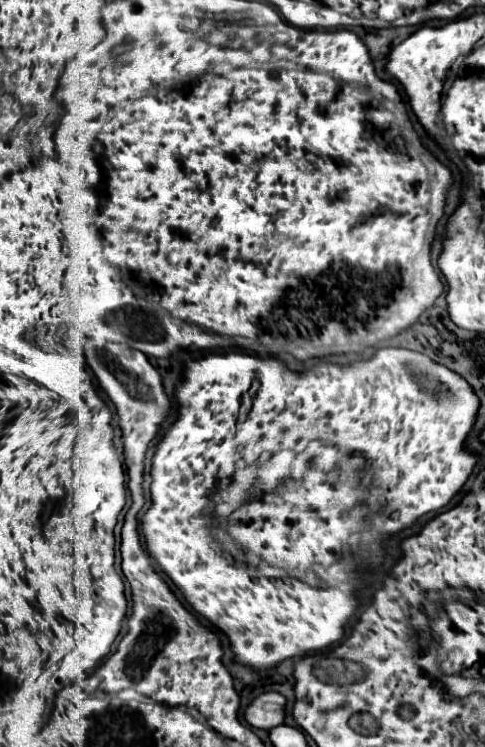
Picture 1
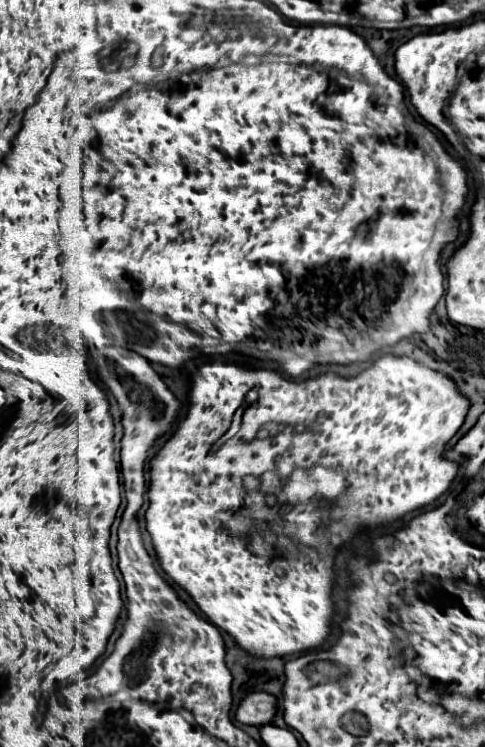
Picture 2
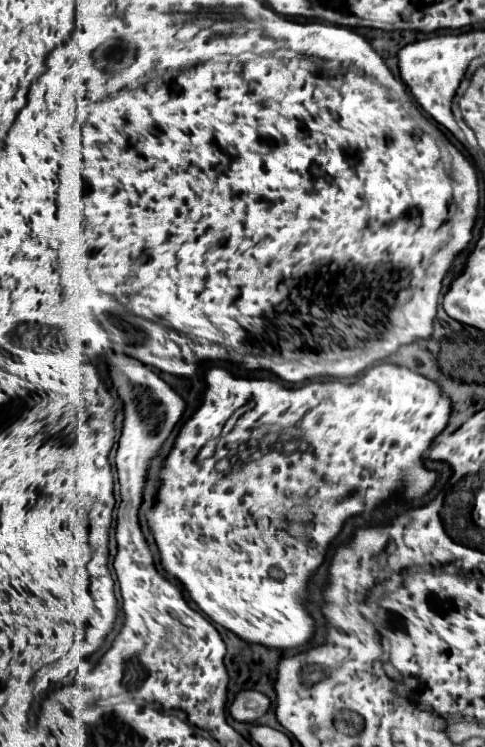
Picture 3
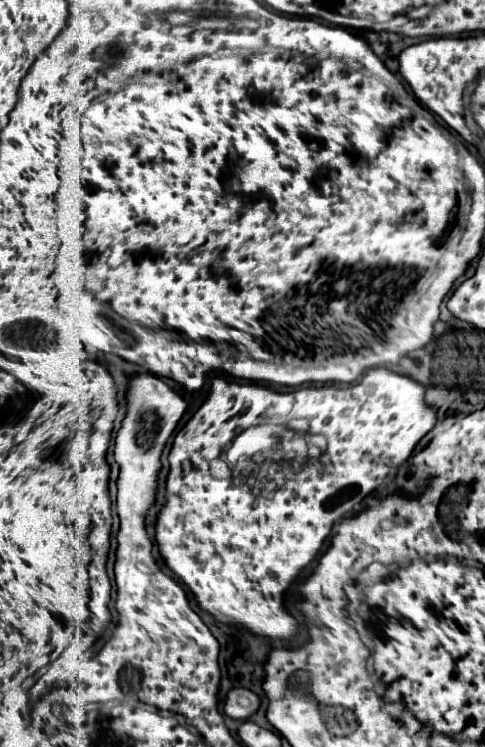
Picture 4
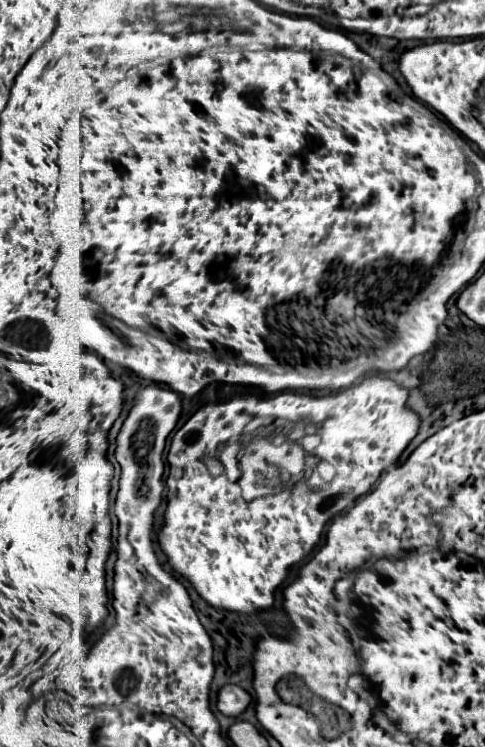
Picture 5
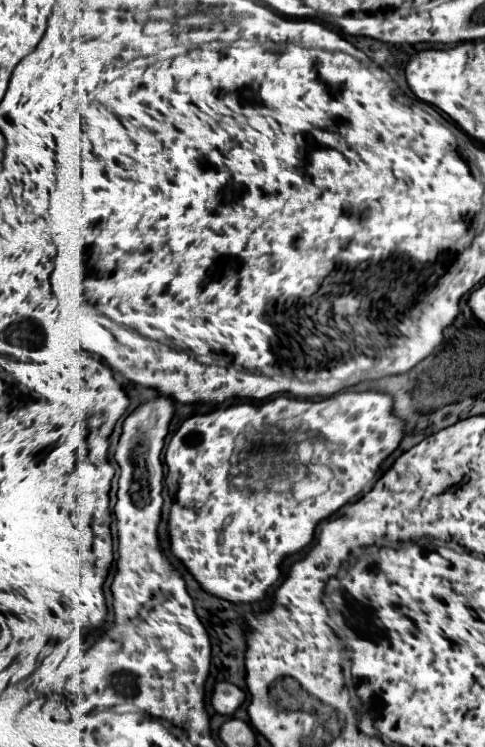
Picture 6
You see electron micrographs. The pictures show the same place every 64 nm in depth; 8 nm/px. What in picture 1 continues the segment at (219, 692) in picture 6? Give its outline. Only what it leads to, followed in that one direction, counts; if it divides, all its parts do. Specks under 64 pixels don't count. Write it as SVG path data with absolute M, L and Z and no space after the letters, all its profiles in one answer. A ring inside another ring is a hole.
M264 692L248 704L248 708L242 712L242 716L250 726L270 730L270 728L282 724L284 704L286 704L286 700L278 692Z

